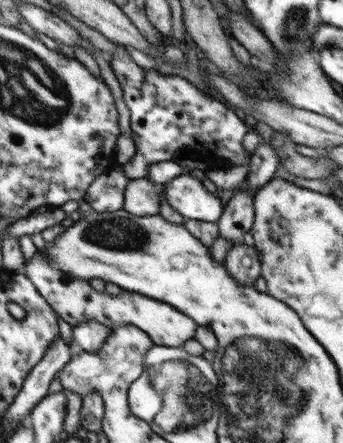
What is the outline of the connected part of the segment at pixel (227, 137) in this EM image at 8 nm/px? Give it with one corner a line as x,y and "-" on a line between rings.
124,49
118,50
114,56
109,57
109,64
111,64
111,68
120,83
122,88
122,94
124,102
127,104
128,108
130,109
130,122
131,122
131,130
133,134
133,139
136,145
136,153
135,155
126,163
122,164
122,168
124,169
125,175
129,179
136,179
136,178
144,178
149,175
149,168
156,164
157,162
166,162
172,161
175,158
175,154
177,152
184,152
185,154
191,154
191,158
196,160
201,160
202,162
206,162
205,169
216,169
216,168
225,168
229,166
242,166
243,164
247,164
251,159
251,154
244,148
243,140
245,134
248,132
246,128
245,122
240,119
234,111
228,109
224,103
219,100
214,99
212,96
208,96
206,93
203,93
201,90
196,88
196,85
189,80
186,80
184,77
178,75
162,75
158,73
155,69
146,70
141,68
140,66
134,63
132,56
128,53
128,51

